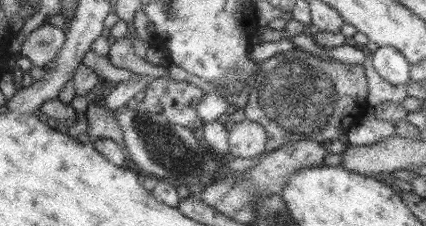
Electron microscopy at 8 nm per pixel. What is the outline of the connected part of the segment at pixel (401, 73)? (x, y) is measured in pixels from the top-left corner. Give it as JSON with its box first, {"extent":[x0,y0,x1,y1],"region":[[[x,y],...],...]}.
{"extent":[371,46,410,84],"region":[[[380,46],[371,54],[375,71],[391,84],[405,84],[410,80],[410,65],[393,46]]]}

